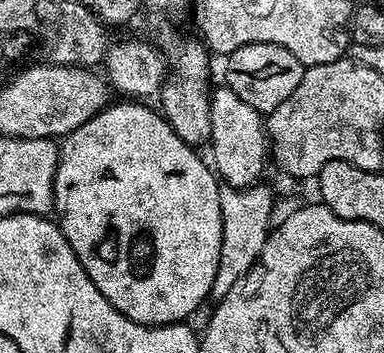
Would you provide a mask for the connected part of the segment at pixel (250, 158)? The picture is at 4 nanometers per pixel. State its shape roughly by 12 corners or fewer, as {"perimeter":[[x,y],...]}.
{"perimeter":[[235,91],[209,95],[215,173],[252,187],[270,156],[262,114]]}

